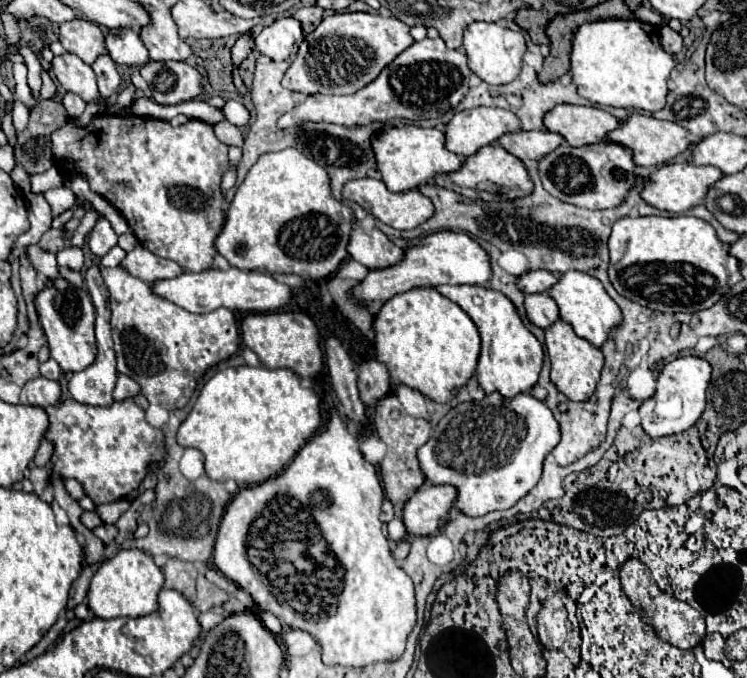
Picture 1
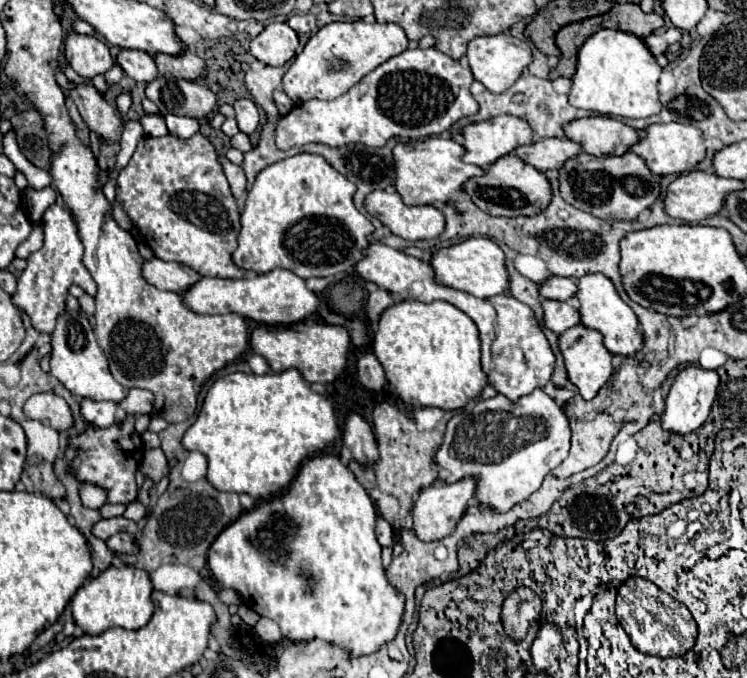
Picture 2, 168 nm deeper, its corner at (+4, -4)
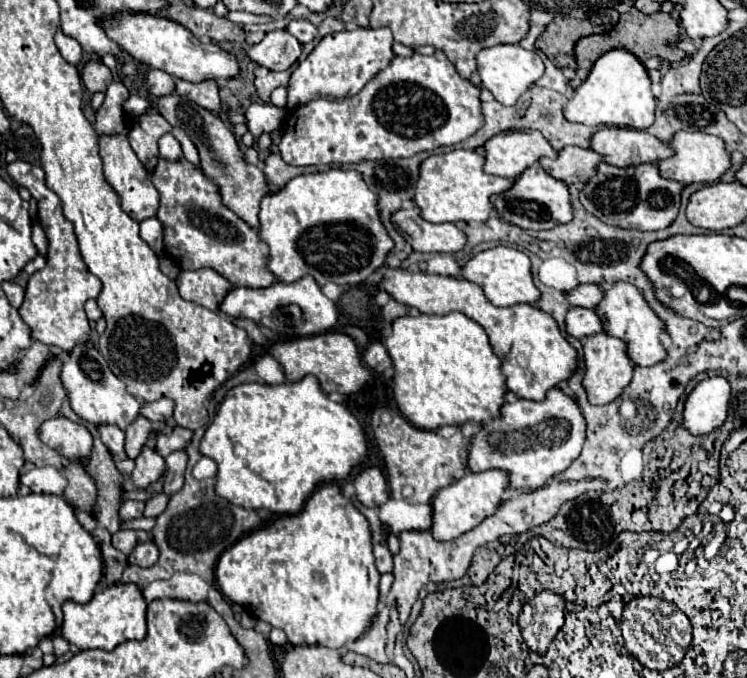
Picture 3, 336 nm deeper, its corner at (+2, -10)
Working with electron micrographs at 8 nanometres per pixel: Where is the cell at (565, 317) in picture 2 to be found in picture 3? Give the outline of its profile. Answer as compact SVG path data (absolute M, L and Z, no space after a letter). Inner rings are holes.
M571 308L567 314L567 332L575 338L589 338L603 332L603 320L593 308Z

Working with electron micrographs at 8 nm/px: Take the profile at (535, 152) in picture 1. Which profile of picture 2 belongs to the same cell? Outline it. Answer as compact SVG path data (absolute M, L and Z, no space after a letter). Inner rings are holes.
M543 138L527 146L515 148L515 156L523 160L525 164L537 168L537 170L557 170L563 166L565 160L571 156L577 156L581 152L579 144L567 140L567 138Z

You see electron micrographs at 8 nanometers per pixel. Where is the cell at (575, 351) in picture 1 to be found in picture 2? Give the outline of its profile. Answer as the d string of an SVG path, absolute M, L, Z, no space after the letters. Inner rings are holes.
M577 324L577 326L569 328L569 330L565 330L563 334L559 334L559 350L561 350L563 360L565 360L567 376L579 388L581 398L583 400L595 398L595 394L599 392L599 388L609 380L609 376L613 372L611 352L607 352L607 348L603 348L599 332Z

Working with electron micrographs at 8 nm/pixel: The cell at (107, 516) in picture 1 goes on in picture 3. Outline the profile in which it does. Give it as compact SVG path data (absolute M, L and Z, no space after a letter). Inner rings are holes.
M159 492L159 494L155 494L155 496L151 496L149 500L147 500L147 508L145 508L145 516L159 516L165 508L167 508L167 504L169 504L169 494L165 494L165 492Z

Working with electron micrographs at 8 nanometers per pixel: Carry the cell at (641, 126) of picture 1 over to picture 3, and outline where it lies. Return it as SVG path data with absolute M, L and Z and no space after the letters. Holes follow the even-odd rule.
M681 132L677 134L677 138L673 138L673 150L675 154L667 160L661 160L659 172L663 178L669 180L677 180L681 184L713 184L717 182L731 166L731 154L727 152L727 146L721 138L705 134L705 132Z

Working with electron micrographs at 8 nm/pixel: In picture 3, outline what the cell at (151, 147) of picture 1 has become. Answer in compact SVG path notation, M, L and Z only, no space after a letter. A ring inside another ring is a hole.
M159 160L151 174L151 182L161 194L157 218L165 224L165 252L183 270L213 268L235 286L247 288L267 288L277 282L277 278L267 270L269 246L249 224L221 202L217 186L205 178L201 168L195 168L187 160Z

